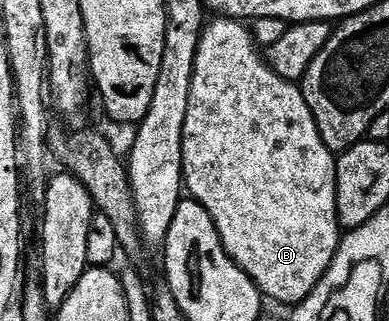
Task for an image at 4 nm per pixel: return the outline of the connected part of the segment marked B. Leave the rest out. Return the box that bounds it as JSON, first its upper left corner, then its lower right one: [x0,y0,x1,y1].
[182,17,342,305]

